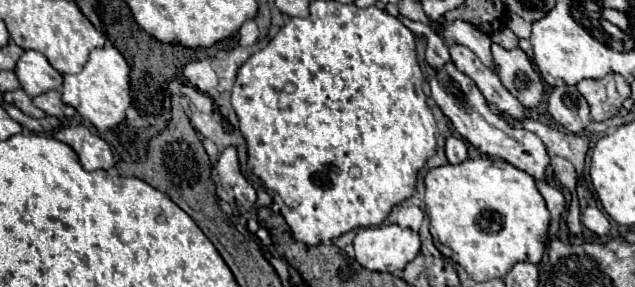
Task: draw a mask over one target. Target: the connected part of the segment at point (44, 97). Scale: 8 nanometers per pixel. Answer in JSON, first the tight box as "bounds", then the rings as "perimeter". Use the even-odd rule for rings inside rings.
{"bounds":[32,90,76,118],"perimeter":[[[52,90],[52,92],[46,92],[46,94],[40,94],[32,100],[36,104],[36,108],[44,110],[46,114],[50,116],[58,116],[58,118],[70,118],[76,114],[76,110],[72,106],[66,106],[62,102],[62,94],[58,90]]]}

